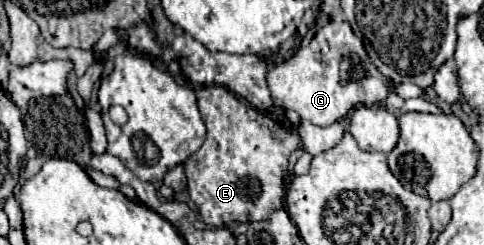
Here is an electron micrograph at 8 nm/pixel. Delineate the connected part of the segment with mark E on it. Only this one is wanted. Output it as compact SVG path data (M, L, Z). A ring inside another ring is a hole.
M206 86L196 92L196 98L206 124L206 140L184 166L188 194L202 222L220 228L230 222L270 220L270 214L282 206L288 158L302 146L300 134L260 114L224 86Z

